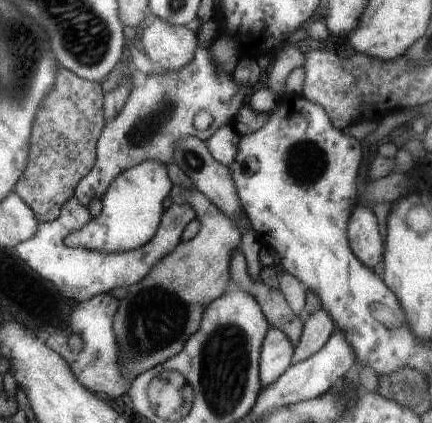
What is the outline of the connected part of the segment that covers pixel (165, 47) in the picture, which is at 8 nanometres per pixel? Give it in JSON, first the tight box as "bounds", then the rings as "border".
{"bounds":[139,18,198,70],"border":[[[157,18],[143,31],[139,46],[152,63],[177,70],[192,61],[198,38],[192,29]]]}

